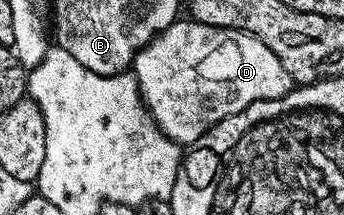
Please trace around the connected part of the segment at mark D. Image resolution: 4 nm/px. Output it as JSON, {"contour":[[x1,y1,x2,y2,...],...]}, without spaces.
{"contour":[[178,19,149,45,144,45,133,60,131,72,137,78,141,99,153,121,165,134,182,147,193,142,225,117,243,111,257,101,286,97,295,88,293,76,279,63,275,51,242,29,220,29,192,19]]}

